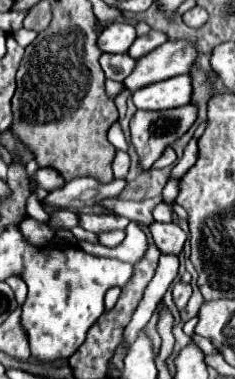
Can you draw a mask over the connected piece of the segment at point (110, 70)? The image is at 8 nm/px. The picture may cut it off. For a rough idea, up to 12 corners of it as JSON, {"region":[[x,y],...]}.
{"region":[[102,53],[108,79],[124,81],[136,61],[130,55]]}

